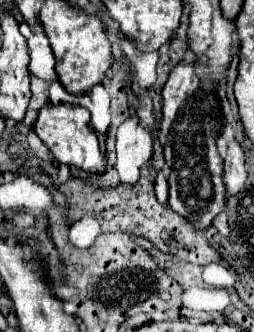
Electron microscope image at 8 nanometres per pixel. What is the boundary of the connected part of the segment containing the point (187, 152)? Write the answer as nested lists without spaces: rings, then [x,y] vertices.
[[[184,57],[172,71],[162,89],[162,121],[160,141],[164,145],[164,173],[170,185],[170,207],[182,217],[192,219],[200,229],[208,227],[212,219],[222,211],[226,187],[222,181],[222,157],[216,149],[214,123],[212,123],[212,99],[206,91],[200,91],[202,79],[196,75],[196,61]]]

